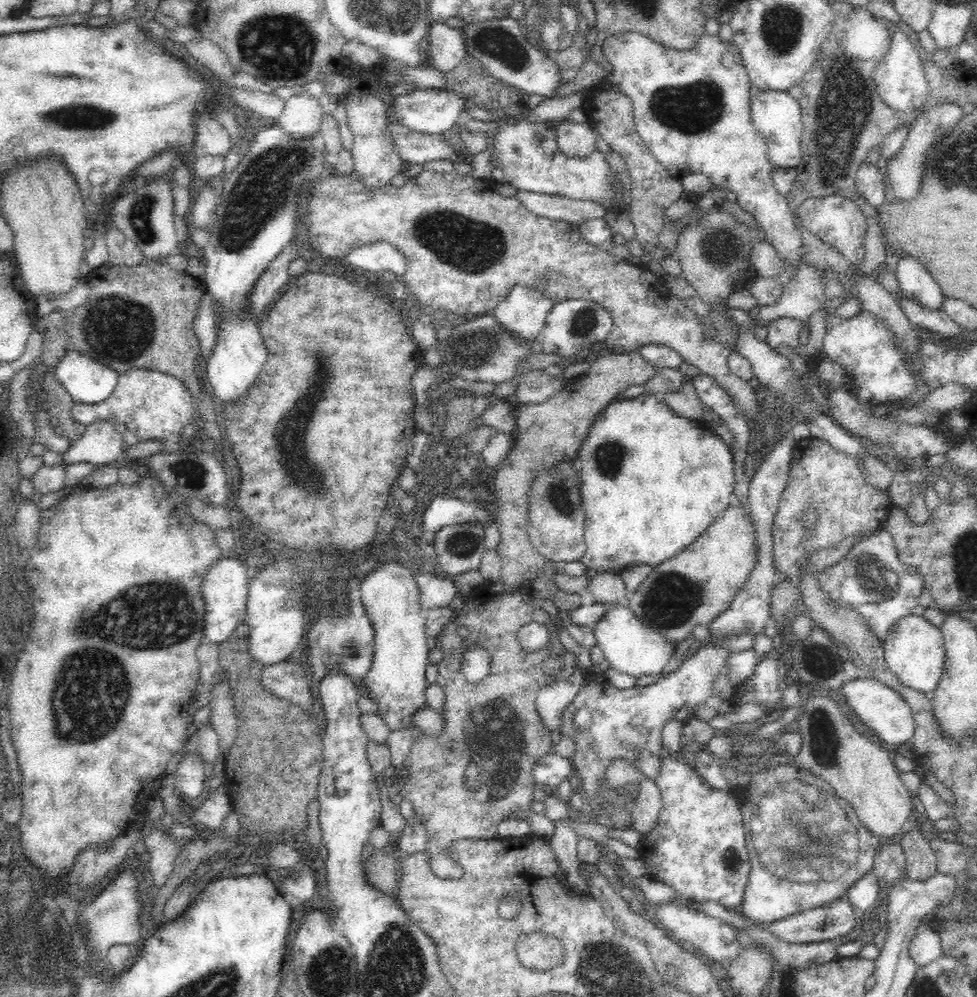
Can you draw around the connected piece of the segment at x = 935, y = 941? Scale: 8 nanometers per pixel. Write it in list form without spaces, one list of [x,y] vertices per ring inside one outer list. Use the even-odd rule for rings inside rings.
[[[923,923],[916,926],[914,936],[908,942],[908,953],[917,967],[925,966],[942,956],[940,939],[930,924]]]

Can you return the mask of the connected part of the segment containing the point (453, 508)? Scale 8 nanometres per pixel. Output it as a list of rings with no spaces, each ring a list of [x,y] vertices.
[[[434,494],[434,498],[425,508],[420,527],[423,532],[437,532],[441,527],[456,523],[480,523],[485,528],[490,518],[486,502],[466,502],[443,494]]]

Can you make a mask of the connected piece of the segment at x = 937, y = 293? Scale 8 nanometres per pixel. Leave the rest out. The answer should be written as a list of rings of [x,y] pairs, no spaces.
[[[906,255],[897,262],[894,272],[899,282],[900,292],[920,307],[930,310],[943,310],[945,296],[940,285],[932,278],[916,259]]]

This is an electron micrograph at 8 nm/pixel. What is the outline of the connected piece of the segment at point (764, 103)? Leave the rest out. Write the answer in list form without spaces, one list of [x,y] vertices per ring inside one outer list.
[[[756,90],[751,94],[751,119],[756,130],[766,139],[768,162],[774,169],[790,170],[800,164],[803,134],[801,110],[799,101],[786,90]]]

